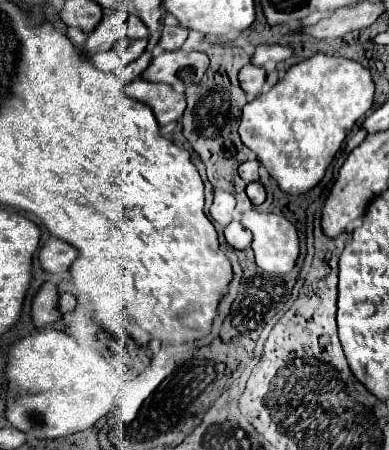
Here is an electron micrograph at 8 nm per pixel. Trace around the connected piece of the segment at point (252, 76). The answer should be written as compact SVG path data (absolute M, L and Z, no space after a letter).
M248 64L248 66L244 66L244 68L240 70L238 78L240 78L240 86L242 86L250 96L254 96L254 94L258 94L258 92L262 90L262 86L264 86L264 82L266 82L266 70L260 68L260 66Z

